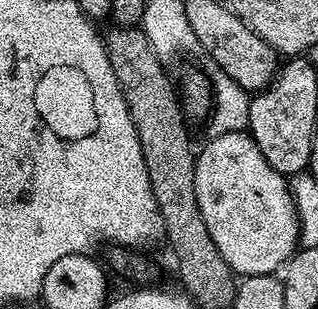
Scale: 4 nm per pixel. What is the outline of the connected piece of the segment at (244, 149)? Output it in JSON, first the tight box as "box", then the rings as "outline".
{"box":[196,131,300,277],"outline":[[[228,131],[214,133],[211,141],[203,149],[197,150],[196,167],[196,203],[200,203],[200,215],[204,215],[204,227],[212,235],[212,243],[224,255],[228,267],[242,277],[277,274],[294,256],[300,245],[298,231],[298,208],[294,196],[290,193],[290,182],[256,147],[249,132]]]}

